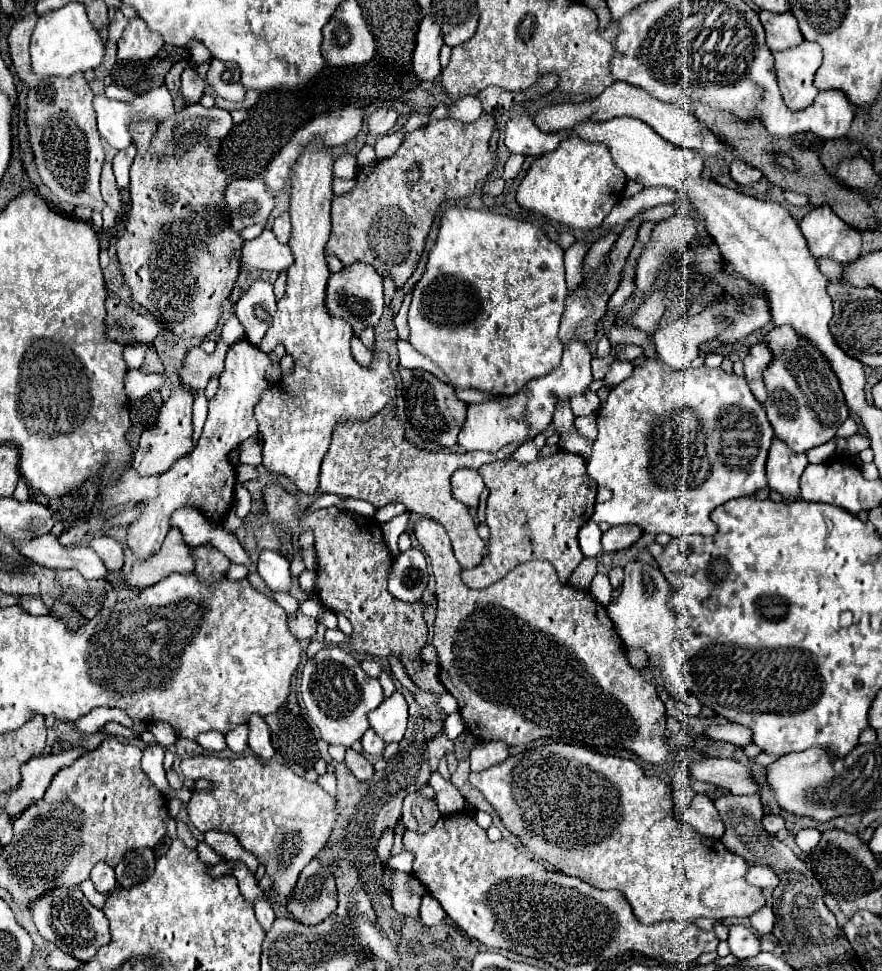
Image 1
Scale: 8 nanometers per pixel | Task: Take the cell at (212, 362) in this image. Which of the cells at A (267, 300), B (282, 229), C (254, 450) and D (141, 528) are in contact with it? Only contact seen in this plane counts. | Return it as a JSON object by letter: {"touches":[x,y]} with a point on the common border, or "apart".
{"A":"apart","B":"apart","C":"apart","D":{"touches":[224,360]}}

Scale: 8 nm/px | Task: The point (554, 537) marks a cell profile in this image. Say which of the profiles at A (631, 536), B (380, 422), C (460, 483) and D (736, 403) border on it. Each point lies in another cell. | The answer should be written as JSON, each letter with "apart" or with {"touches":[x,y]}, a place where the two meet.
{"A":"apart","B":{"touches":[480,562]},"C":{"touches":[482,479]},"D":{"touches":[589,475]}}

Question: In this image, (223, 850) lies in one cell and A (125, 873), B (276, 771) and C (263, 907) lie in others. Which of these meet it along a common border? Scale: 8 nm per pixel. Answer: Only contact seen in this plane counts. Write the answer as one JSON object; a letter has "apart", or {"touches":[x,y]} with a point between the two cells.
{"A":"apart","B":{"touches":[237,840]},"C":"apart"}

